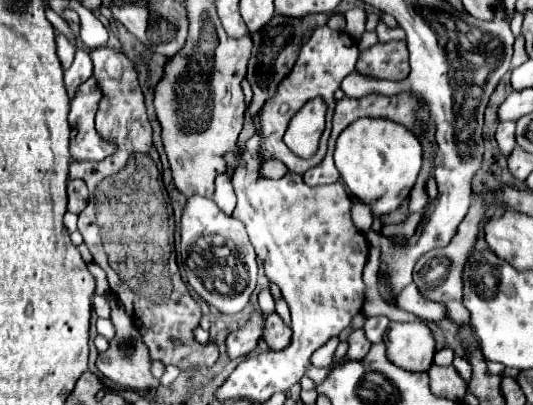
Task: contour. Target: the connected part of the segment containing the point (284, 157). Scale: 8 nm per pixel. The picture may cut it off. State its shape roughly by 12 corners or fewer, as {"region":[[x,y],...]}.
{"region":[[317,28],[291,74],[259,110],[259,158],[303,174],[323,160],[327,132],[309,160],[285,146],[287,122],[355,70],[357,42]]}

